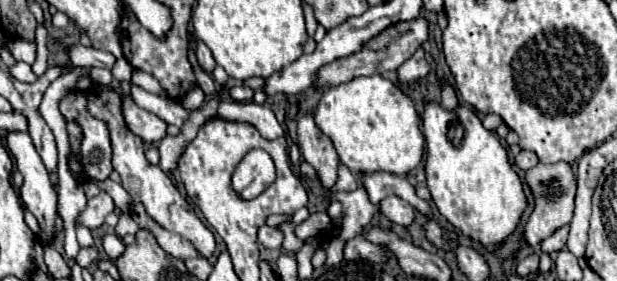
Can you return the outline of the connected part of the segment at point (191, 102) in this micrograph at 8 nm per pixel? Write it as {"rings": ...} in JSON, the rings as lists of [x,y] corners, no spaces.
{"rings":[[[200,87],[192,89],[192,93],[188,93],[188,97],[184,97],[182,105],[184,105],[186,109],[190,109],[190,111],[200,109],[200,107],[204,105],[204,93],[202,93],[202,89],[200,89]]]}

